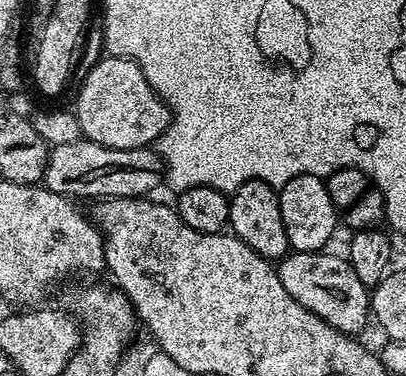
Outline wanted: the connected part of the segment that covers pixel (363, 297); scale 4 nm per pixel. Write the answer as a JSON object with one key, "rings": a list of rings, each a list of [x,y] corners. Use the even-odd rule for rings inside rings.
{"rings":[[[331,250],[322,252],[289,251],[278,261],[277,271],[281,286],[293,294],[293,298],[305,310],[317,314],[329,326],[339,332],[359,334],[369,324],[369,288],[357,278],[350,259],[346,255],[334,256]]]}

